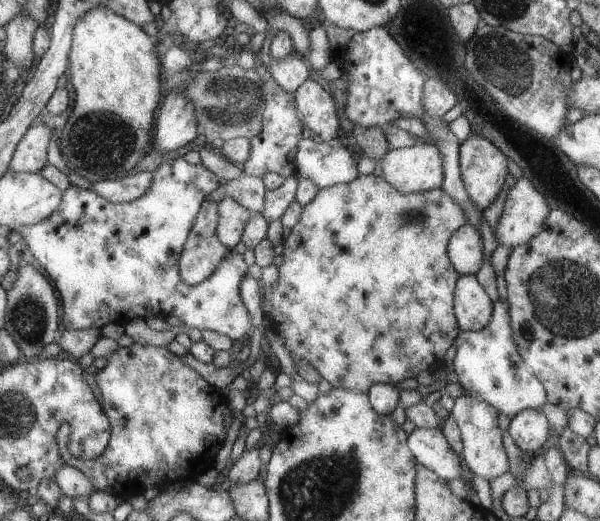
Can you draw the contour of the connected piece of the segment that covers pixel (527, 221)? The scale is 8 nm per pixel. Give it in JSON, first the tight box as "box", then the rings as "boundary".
{"box":[495,176,553,248],"boundary":[[[524,176],[509,190],[502,216],[495,228],[498,244],[516,248],[525,245],[545,226],[553,206]]]}

